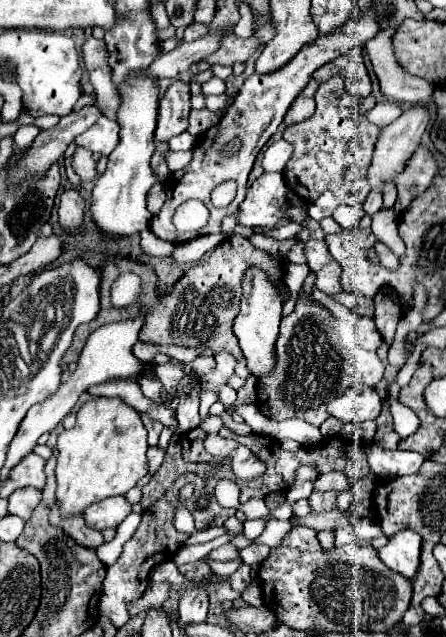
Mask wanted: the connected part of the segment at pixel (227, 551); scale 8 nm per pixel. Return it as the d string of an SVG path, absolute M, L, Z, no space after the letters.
M225 544L225 546L221 546L221 548L213 550L213 552L209 552L209 554L203 558L203 562L205 562L205 564L209 564L209 560L227 562L227 560L235 560L235 558L239 558L239 552L237 552L231 544Z

